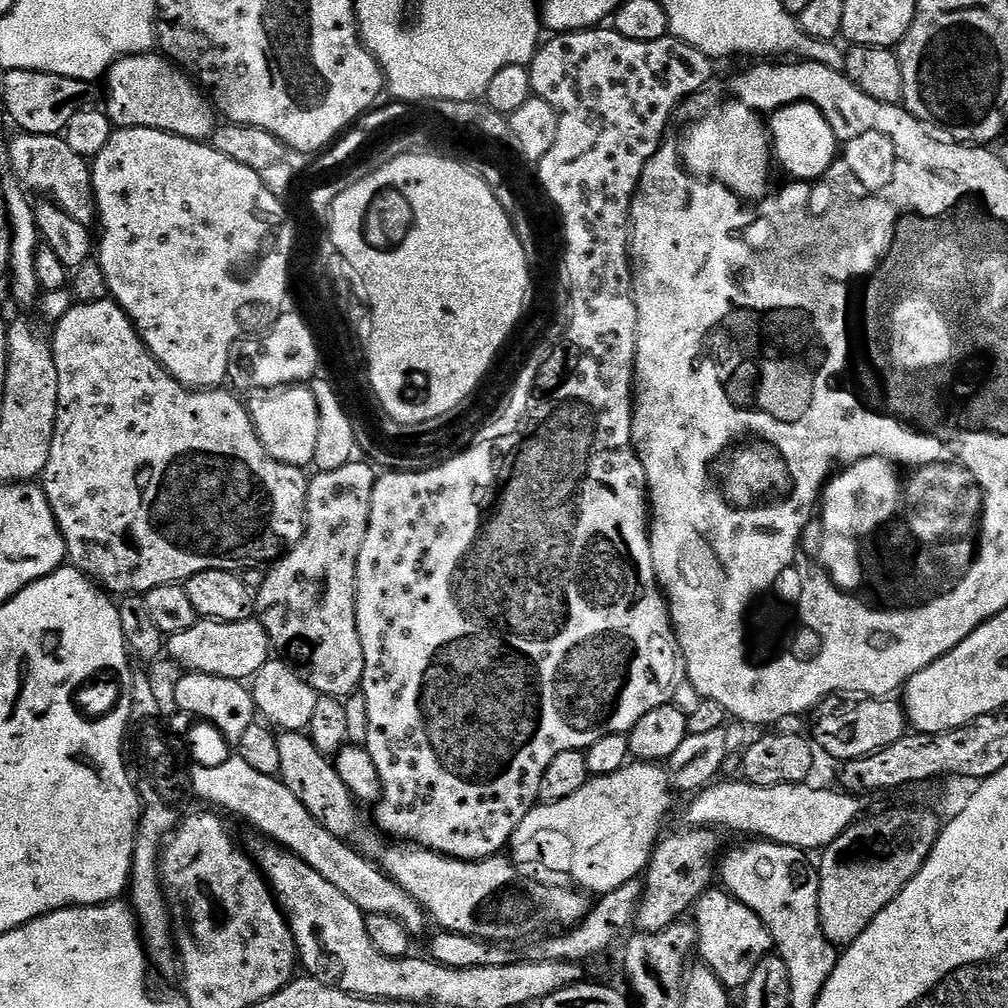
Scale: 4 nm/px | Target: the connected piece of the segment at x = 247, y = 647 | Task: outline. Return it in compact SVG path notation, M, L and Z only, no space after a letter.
M256 618L238 622L197 619L190 630L167 637L166 652L188 672L205 672L207 676L221 676L241 682L251 681L270 660L268 635Z

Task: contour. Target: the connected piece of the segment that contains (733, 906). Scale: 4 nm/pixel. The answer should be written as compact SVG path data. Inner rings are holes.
M717 889L707 890L694 905L696 950L698 954L700 952L705 967L711 969L725 988L743 990L758 964L773 951L772 938L754 910L748 909L731 893Z

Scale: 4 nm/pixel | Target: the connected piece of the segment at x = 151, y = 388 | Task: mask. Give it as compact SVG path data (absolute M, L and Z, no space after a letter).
M111 298L93 304L77 303L55 324L50 347L58 370L58 414L54 438L50 442L50 456L46 458L42 473L42 487L66 542L66 560L71 567L83 572L89 580L109 593L143 594L163 584L180 584L206 570L236 572L244 570L240 568L256 568L259 564L271 565L301 540L308 511L309 477L305 469L278 462L268 453L266 446L262 446L243 399L240 401L225 390L193 390L179 384L152 357L152 352L132 325L132 319Z

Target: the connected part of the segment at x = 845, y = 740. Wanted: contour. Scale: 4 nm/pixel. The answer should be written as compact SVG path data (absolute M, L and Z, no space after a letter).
M866 698L842 712L834 710L830 702L821 703L812 733L815 745L837 762L863 758L889 747L905 736L908 730L905 709L899 701L894 701L892 698Z

